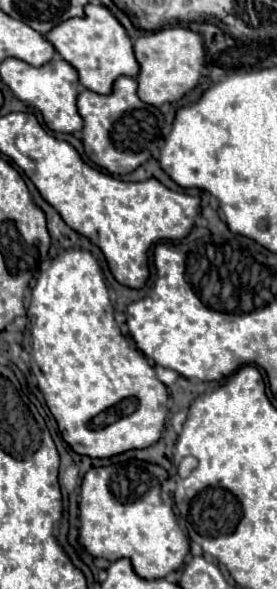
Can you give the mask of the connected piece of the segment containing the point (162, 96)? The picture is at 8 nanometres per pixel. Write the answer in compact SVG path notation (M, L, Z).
M169 27L147 33L135 41L135 57L141 65L139 95L149 105L179 101L185 93L197 87L205 63L205 41L201 33L183 27Z

